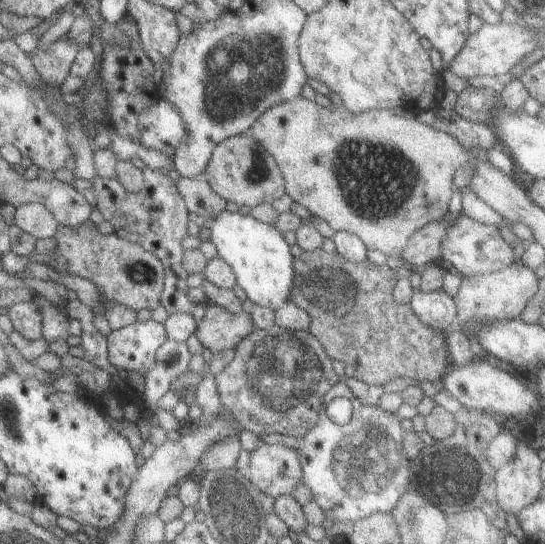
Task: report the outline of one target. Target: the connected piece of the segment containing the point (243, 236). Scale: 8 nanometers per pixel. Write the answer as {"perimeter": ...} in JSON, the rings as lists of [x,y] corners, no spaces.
{"perimeter":[[[226,209],[207,219],[205,227],[209,229],[208,241],[216,249],[217,257],[221,258],[236,277],[236,284],[243,289],[246,298],[254,305],[275,311],[288,301],[290,289],[293,283],[294,271],[292,268],[293,258],[289,252],[290,245],[271,224],[264,224],[253,219],[249,214],[240,215],[238,212],[231,213]]]}

